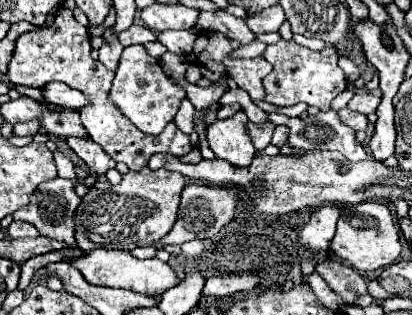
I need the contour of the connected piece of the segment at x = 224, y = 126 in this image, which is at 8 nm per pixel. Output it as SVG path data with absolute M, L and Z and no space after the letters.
M240 109L230 119L212 123L206 131L208 145L214 151L214 155L218 159L228 161L234 167L248 167L248 163L252 163L256 155L250 135L244 127L246 121L248 117Z

